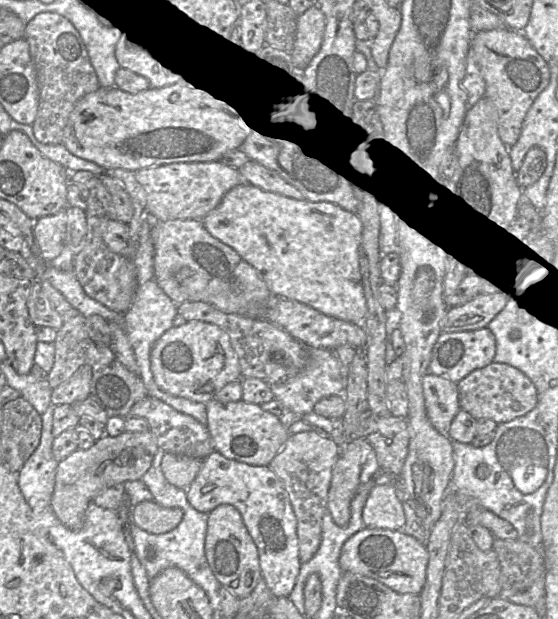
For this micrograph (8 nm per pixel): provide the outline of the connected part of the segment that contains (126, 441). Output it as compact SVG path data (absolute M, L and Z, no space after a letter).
M125 431L115 437L106 434L90 449L74 451L57 466L51 499L55 515L67 528L80 530L85 524L87 508L98 493L115 484L141 480L158 449L157 438L151 431Z

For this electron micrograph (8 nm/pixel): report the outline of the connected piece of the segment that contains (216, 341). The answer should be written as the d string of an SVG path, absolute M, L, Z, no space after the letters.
M192 320L165 332L151 351L151 371L157 386L172 395L207 403L228 383L242 378L229 335L218 325Z

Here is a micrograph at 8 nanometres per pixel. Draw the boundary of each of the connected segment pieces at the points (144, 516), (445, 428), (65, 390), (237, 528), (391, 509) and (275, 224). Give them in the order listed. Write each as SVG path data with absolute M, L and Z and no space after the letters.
M154 500L138 503L131 514L133 524L152 534L169 532L177 527L182 519L181 508L167 508Z
M428 371L423 376L422 386L430 422L442 435L448 437L451 423L461 409L457 383Z
M88 365L80 367L67 381L54 388L51 395L51 404L72 405L90 397L92 369Z
M220 504L208 513L205 554L217 580L238 599L249 596L262 579L257 546L241 513L231 504Z
M380 483L370 492L363 509L362 518L366 528L399 531L406 524L403 501L398 498L394 483Z
M241 181L224 195L219 205L209 212L202 219L202 222L205 228L214 237L233 248L243 260L258 271L273 295L301 302L319 310L323 314L353 323L362 323L366 318L368 313L367 300L362 285L362 276L359 265L359 245L362 235L362 222L358 215L357 205L341 206L337 203L325 200L318 202L312 202L305 199L298 200Z

